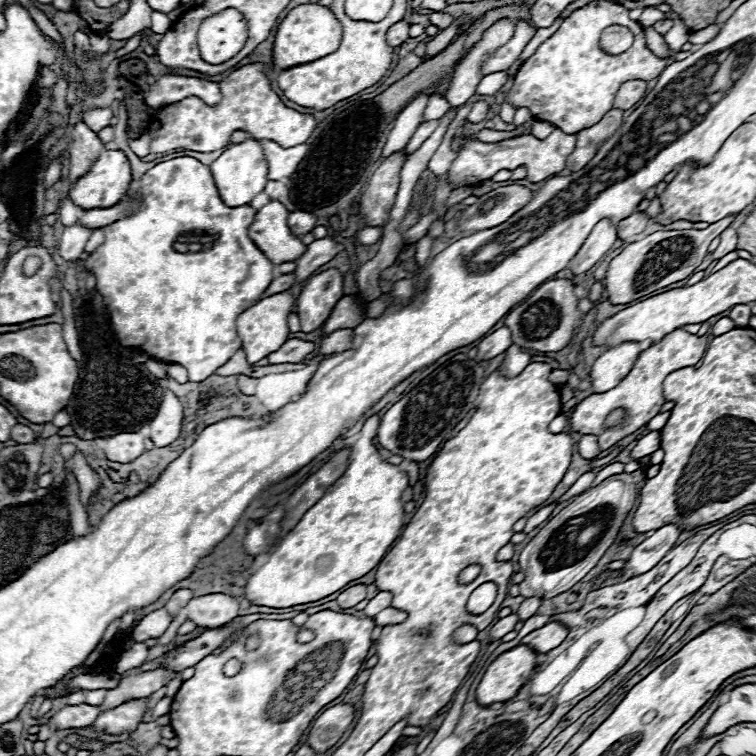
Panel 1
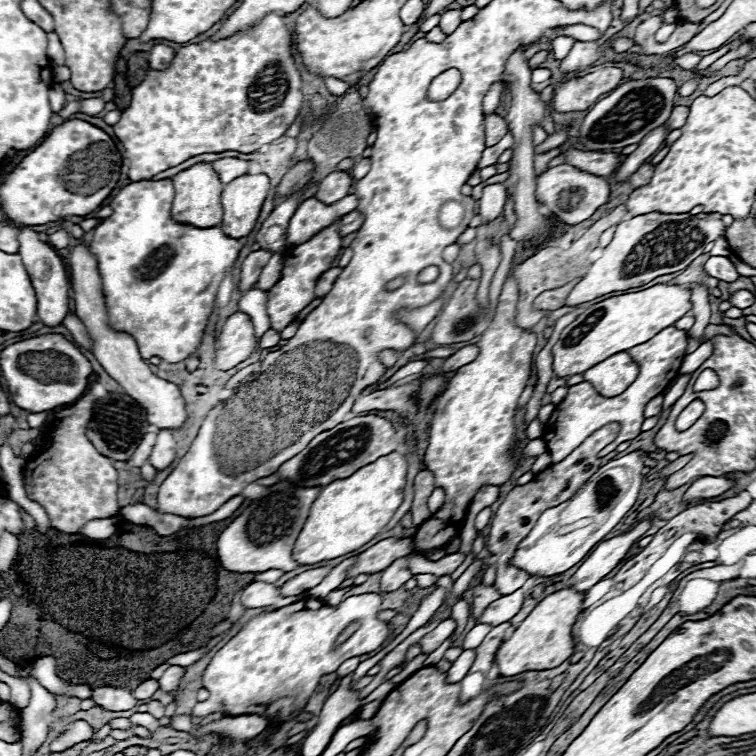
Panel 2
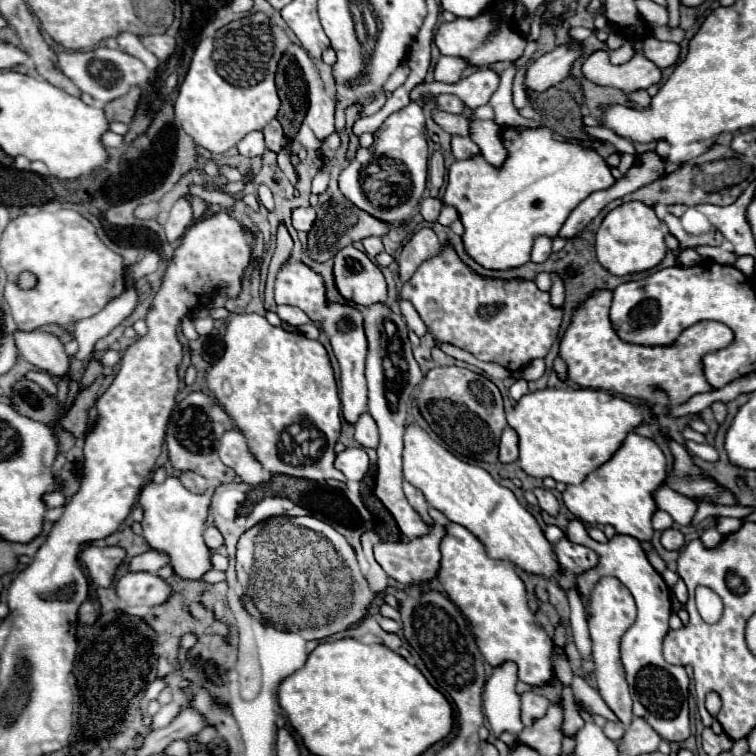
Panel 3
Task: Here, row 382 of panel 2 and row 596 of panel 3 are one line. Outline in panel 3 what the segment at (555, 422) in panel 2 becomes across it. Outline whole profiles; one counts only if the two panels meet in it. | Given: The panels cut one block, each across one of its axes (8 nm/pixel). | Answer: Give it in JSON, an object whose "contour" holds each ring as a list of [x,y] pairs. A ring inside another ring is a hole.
{"contour":[[[580,520],[570,522],[566,530],[566,538],[572,544],[582,544],[582,546],[592,548],[600,556],[598,566],[584,572],[576,582],[584,608],[590,602],[592,588],[604,576],[618,578],[630,590],[636,602],[636,622],[620,638],[620,662],[626,672],[630,696],[634,702],[634,714],[644,718],[664,740],[684,742],[690,736],[690,722],[688,722],[688,682],[690,680],[682,666],[670,666],[662,656],[662,642],[664,642],[664,636],[668,634],[668,618],[670,618],[670,590],[662,586],[660,582],[652,580],[650,572],[656,572],[656,570],[650,566],[640,542],[636,542],[634,538],[614,536],[606,544],[600,544],[600,542],[594,542],[586,534]]]}

